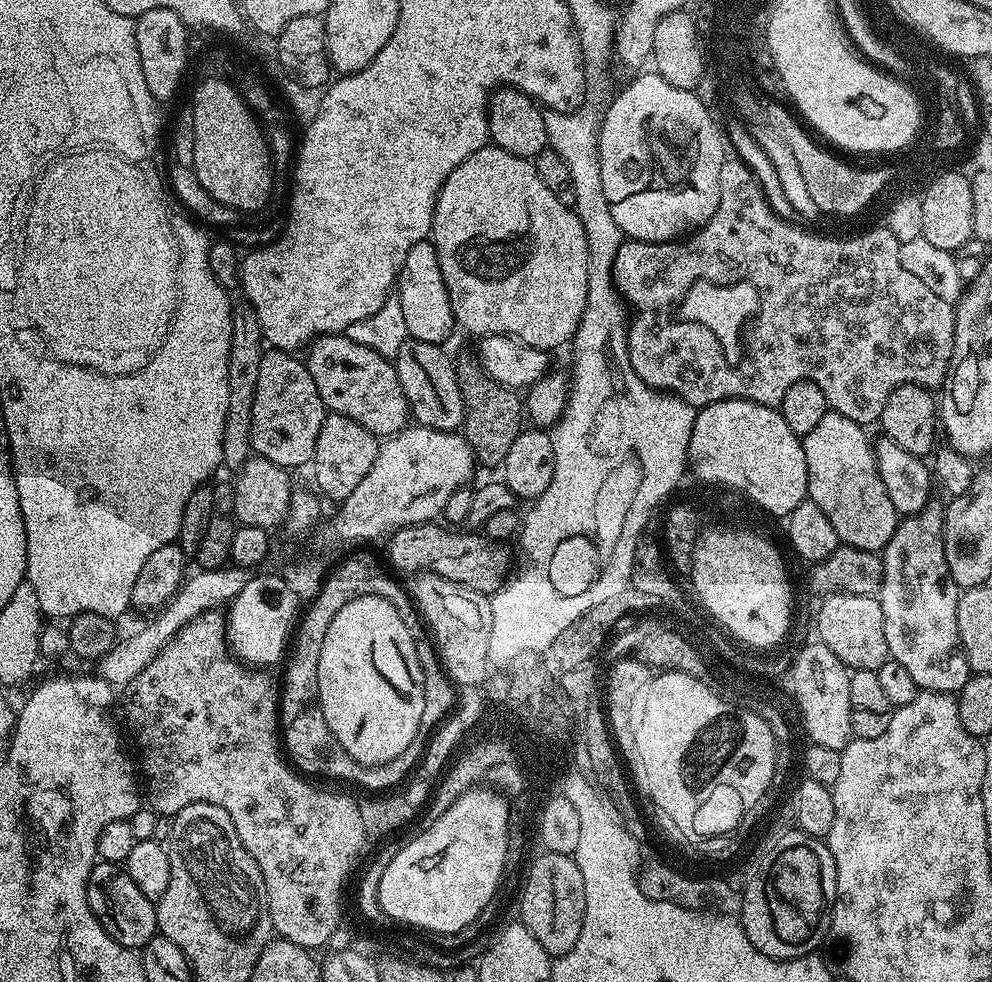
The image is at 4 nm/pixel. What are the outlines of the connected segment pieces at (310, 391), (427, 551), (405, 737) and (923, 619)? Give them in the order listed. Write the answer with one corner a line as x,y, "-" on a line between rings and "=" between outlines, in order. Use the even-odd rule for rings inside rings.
269,347
265,351
253,400
252,452
285,470
311,465
318,430
322,430
326,415
307,363
296,356
282,348
=
429,522
397,528
387,541
389,542
387,563
389,565
392,563
400,572
412,572
411,574
419,573
421,570
431,570
441,580
461,589
473,588
476,592
486,592
486,594
496,592
510,572
508,552
504,549
507,547
503,543
488,539
483,534
473,534
468,530
451,532
451,527
445,527
443,528
440,522
=
379,594
355,596
326,628
326,638
318,658
318,710
326,718
326,726
338,742
360,764
388,766
400,756
422,732
422,706
424,705
424,671
418,662
416,640
398,610
=
932,498
921,512
904,516
897,523
894,534
882,553
884,576
880,580
878,599
886,626
889,657
906,666
906,671
913,676
917,689
958,694
968,681
970,669
958,634
958,602
962,590
957,587
946,566
944,509
943,503
939,504
936,498

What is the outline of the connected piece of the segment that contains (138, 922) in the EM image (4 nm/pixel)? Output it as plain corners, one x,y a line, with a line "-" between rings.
97,862
88,879
88,901
100,924
122,946
133,950
143,949
157,935
156,905
134,886
134,878
121,865

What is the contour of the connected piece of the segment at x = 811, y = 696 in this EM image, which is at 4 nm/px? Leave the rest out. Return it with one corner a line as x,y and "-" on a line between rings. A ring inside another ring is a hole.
819,642
798,649
790,661
794,664
790,679
796,680
798,705
804,708
806,727
812,728
812,733
807,739
818,746
830,746
830,750
842,752
845,745
854,739
849,668
826,645

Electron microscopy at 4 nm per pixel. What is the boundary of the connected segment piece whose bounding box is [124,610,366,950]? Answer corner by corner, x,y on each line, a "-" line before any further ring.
211,610
194,618
185,628
181,629
181,631
177,633
177,635
173,637
173,639
169,641
169,643
165,645
163,649
161,649
158,655
156,655
153,660
149,662
146,668
142,670
142,674
138,674
138,678
134,678
132,683
127,685
126,692
128,692
128,701
126,701
124,704
124,712
126,715
128,715
128,728
133,732
134,735
136,735
136,744
138,747
140,747
140,764
138,760
138,768
142,773
143,787
146,789
147,807
152,808
161,816
171,817
175,817
177,812
180,812
183,808
190,806
191,804
213,804
222,810
226,810
230,814
230,822
234,822
234,830
238,830
238,838
242,838
242,846
246,846
246,850
254,858
254,862
262,874
262,882
264,883
264,889
266,890
266,902
268,903
268,909
270,910
270,918
272,919
273,929
275,929
275,931
285,940
297,943
298,946
309,950
317,950
316,948
320,947
321,945
324,946
329,943
332,932
334,932
336,927
342,924
342,918
340,918
340,895
343,894
344,883
347,882
348,875
351,874
352,867
354,867
356,864
356,855
359,854
360,847
363,846
364,840
366,841
366,833
363,826
363,811
359,803
355,804
350,797
343,796
343,794
340,792
327,792
327,790
324,788
315,788
314,785
307,784
307,782
304,781
307,779
305,779
305,777
301,775
299,771
294,770
293,765
286,759
285,753
282,751
282,736
278,731
278,688
275,683
272,685
271,678
268,677
264,672
267,671
261,670
256,666
249,666
247,663
241,662
235,655
233,655
233,653
230,651
230,645
228,643
228,630
226,627
225,613
220,610

